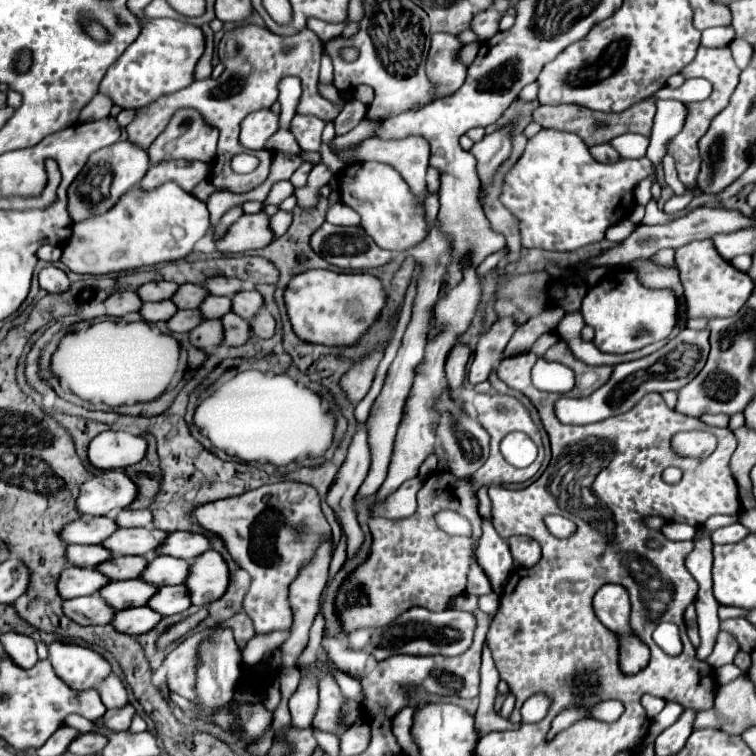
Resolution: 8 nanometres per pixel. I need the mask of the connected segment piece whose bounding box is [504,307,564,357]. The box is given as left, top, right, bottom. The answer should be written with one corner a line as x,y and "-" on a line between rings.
548,307
544,313
528,319
522,327
518,327
518,331
512,335
512,339
508,341
506,345
506,351
504,351
504,357
510,357
510,355
520,355
524,351
530,351
532,343
542,335
542,333
548,333
548,331
554,331
554,327
558,325
558,319
562,319
564,311
558,309
558,307

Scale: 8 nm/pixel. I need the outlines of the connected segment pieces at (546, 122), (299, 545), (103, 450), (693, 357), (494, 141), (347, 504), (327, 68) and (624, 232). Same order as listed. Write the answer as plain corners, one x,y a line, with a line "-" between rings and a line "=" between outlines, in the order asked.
644,99
642,103
636,103
628,111
622,111
622,113
616,113
616,115
596,113
596,111
590,111
590,109
578,107
578,105
540,105
534,111
534,121
538,125
550,127
550,129
558,129
558,131
576,133
586,141
588,147
590,145
598,145
598,143
608,143
612,137
618,137
622,133
650,135
652,119
654,119
654,99
=
296,481
264,485
238,497
204,503
194,511
194,521
208,533
218,535
232,559
250,573
252,585
244,597
244,611
250,615
256,635
290,629
288,585
298,569
310,561
318,543
330,533
316,489
=
104,431
88,445
88,459
96,469
122,469
138,463
146,453
146,441
132,433
=
684,329
678,337
668,341
662,349
654,351
648,357
642,357
632,363
620,363
614,367
614,373
606,385
596,389
588,397
572,399
572,397
562,397
556,401
556,417
562,423
568,425
590,425
598,423
602,419
620,415
630,411
646,393
656,391
678,391
684,385
688,385
704,367
706,357
708,357
710,345
708,345
708,329
704,331
694,331
694,329
=
502,127
500,131
494,131
494,133
486,135
482,141
472,145
470,153
478,161
478,175
480,175
482,185
490,181
490,177
494,175
498,165
508,159
510,151
512,151
510,127
=
358,427
350,447
344,465
340,467
336,475
336,483
330,489
326,501
332,507
334,515
340,519
340,525
344,527
348,535
348,557
360,547
364,535
360,531
360,525
356,523
356,515
352,509
352,499
358,493
360,485
366,479
366,471
370,471
370,445
366,443
366,427
=
322,55
322,67
320,67
318,83
322,83
322,85
330,85
332,83
332,63
330,63
328,55
=
626,219
626,221
618,223
618,225
612,225
612,227
606,231
606,239
608,239
608,241
624,241
624,239
632,233
634,227
636,227
636,225
634,225
630,219

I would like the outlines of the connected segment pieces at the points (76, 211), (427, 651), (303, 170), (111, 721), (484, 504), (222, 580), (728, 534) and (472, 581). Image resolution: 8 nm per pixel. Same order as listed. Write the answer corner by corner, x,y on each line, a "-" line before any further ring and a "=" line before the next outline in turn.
118,141
118,143
112,143
110,147
104,147
96,153
92,153
88,163
84,165
82,173
74,179
74,183
68,189
68,209
70,209
72,219
82,221
86,217
108,211
120,199
120,195
124,195
136,183
140,183
140,179
146,175
148,167
150,167
148,151
138,147
136,143
=
410,607
404,611
394,623
388,623
380,629
372,631
368,653
376,659
388,659
392,655
442,655
442,657
458,657
472,643
476,621
466,611
442,611
430,613
424,607
=
304,163
304,165
300,165
300,167
294,171
294,175
290,177
290,181
292,181
292,185
294,185
296,189
298,189
298,187
306,187
310,169
312,169
312,165
310,165
310,163
=
126,705
124,709
114,709
114,711
108,711
100,721
96,721
98,725
110,729
110,731
126,731
130,727
130,719
134,715
134,707
132,705
=
486,487
478,493
478,497
480,497
480,507
478,507
480,517
486,519
486,521
492,521
492,519
490,519
490,517
492,517
492,507
490,507
490,499
488,499
488,495
486,495
=
204,551
202,555
198,555
198,559
192,561
190,565
190,575
186,577
186,589
190,591
190,601
192,605
206,605
206,603
212,603
216,601
218,597
222,597
222,593
226,591
228,587
228,565
224,563
224,559
220,557
220,553
216,551
=
732,523
726,527
720,527
712,533
712,543
740,543
748,535
748,529
742,523
=
474,563
470,573
468,573
468,587
466,587
468,593
474,593
474,595
484,595
484,593
490,593
490,583
484,575
484,571

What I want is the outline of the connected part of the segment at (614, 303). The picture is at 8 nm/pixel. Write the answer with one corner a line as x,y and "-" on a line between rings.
620,267
614,278
607,276
601,281
588,289
580,309
584,323
594,329
594,345
600,351
630,353
668,339
678,321
678,301
674,291
650,291
648,287
642,287
634,271
626,271
626,267

